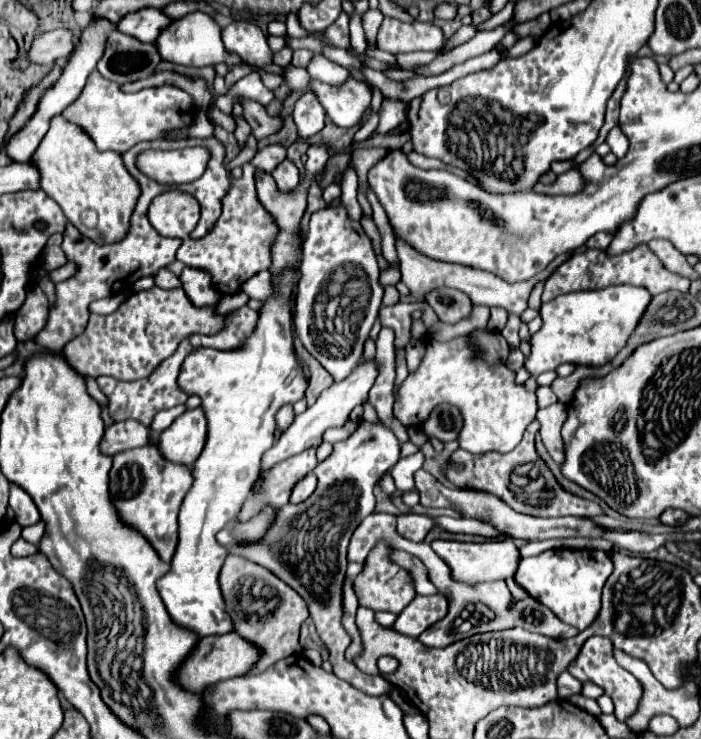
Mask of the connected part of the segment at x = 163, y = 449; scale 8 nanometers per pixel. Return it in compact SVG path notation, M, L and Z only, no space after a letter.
M201 408L183 412L157 438L157 448L163 458L175 464L191 466L203 450L207 438L207 420Z

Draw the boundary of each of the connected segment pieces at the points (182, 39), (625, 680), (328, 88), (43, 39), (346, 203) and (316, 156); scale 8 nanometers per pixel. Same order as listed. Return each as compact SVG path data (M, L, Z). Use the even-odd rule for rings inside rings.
M191 12L171 22L169 28L165 28L165 32L161 32L161 36L155 40L155 44L161 60L171 64L203 68L203 66L233 62L233 56L225 52L225 44L221 44L221 26L209 14L203 14L203 12Z
M601 636L589 638L583 644L577 660L573 660L573 664L569 664L567 672L571 676L575 676L577 680L581 680L581 682L593 682L599 688L603 688L605 694L615 704L615 716L617 716L617 720L625 720L627 716L631 716L637 710L637 702L641 698L641 684L633 676L629 676L629 672L623 670L615 662L615 658L613 658L613 644L611 644L609 638L601 638Z
M349 76L339 86L325 84L321 80L311 80L309 90L317 92L317 100L321 100L325 114L337 126L359 124L363 110L371 102L369 86L353 76Z
M53 30L35 36L27 56L33 60L33 64L41 66L51 66L55 60L67 58L73 50L75 36L71 30Z
M347 166L343 171L341 183L341 204L348 212L351 220L360 221L362 211L357 201L358 177L354 169Z
M313 144L309 148L307 156L309 156L307 158L307 178L313 178L315 172L321 170L327 164L327 160L329 160L331 154L327 152L327 146L325 144Z

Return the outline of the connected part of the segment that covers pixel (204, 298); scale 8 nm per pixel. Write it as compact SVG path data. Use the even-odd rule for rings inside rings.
M183 268L183 274L179 276L179 280L181 280L181 286L183 286L185 294L189 296L189 300L197 308L215 306L221 300L221 294L213 288L213 284L209 280L209 274L203 272L203 270Z

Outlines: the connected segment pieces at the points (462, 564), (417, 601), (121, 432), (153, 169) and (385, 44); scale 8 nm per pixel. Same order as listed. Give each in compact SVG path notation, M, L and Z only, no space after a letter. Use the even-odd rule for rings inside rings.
M437 540L431 544L437 556L445 560L451 568L451 576L463 584L479 584L489 580L507 580L517 572L519 564L519 548L511 540L493 540L493 542L453 542L453 540Z
M415 596L411 604L399 614L393 628L405 636L417 638L425 632L431 624L439 622L447 614L447 600L445 598L425 598Z
M123 420L105 428L99 450L105 456L115 456L117 452L143 448L151 442L151 428L137 420Z
M207 148L147 150L139 154L137 168L159 184L183 184L197 180L205 172L209 158Z
M385 18L379 34L377 48L391 54L405 54L415 50L437 50L445 42L441 42L441 28L431 22L415 20L411 24L403 24L399 20Z

